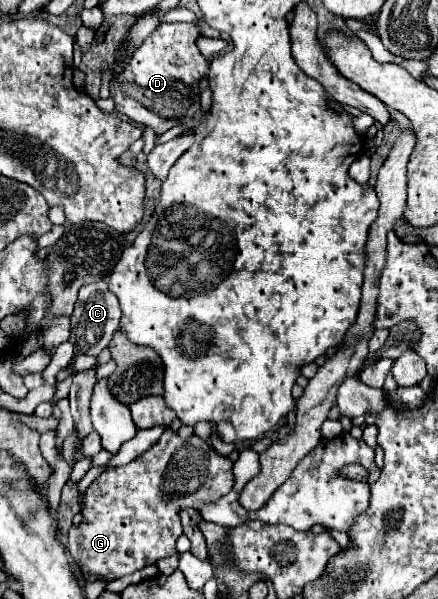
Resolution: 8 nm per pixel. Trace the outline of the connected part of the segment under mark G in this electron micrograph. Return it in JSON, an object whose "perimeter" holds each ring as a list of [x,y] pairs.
{"perimeter":[[[168,427],[154,447],[144,451],[128,465],[104,471],[100,477],[96,477],[90,483],[90,487],[82,495],[84,519],[78,525],[72,525],[68,537],[68,551],[72,553],[74,561],[80,565],[88,581],[96,581],[96,579],[112,581],[128,573],[134,573],[150,563],[156,563],[158,559],[176,553],[176,539],[182,535],[178,513],[184,507],[202,509],[208,501],[216,501],[222,495],[230,493],[232,485],[234,485],[232,461],[228,457],[220,455],[202,437],[192,435],[188,439],[182,439],[178,431],[172,431]]]}

